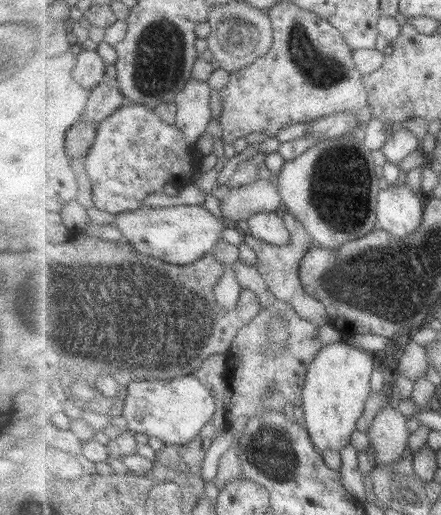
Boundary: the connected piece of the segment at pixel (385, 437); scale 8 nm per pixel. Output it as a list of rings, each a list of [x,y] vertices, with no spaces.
[[[391,406],[382,410],[367,434],[370,443],[376,450],[376,467],[399,461],[409,451],[410,430],[409,419],[400,407]]]

